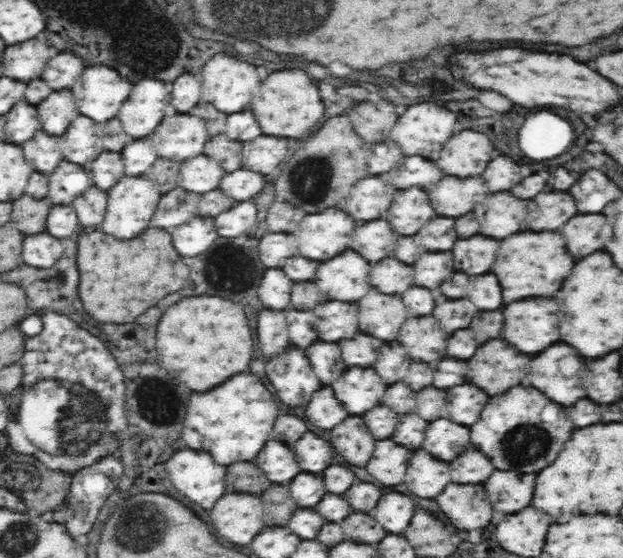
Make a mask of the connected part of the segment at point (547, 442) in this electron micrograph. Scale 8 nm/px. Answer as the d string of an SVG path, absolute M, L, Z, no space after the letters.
M513 387L487 401L479 421L471 425L471 441L491 459L495 469L539 473L557 459L563 443L571 439L573 431L575 427L561 405L553 403L533 387Z

